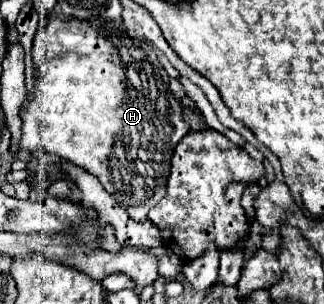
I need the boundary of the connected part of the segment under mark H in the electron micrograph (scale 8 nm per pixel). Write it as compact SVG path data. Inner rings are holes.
M48 16L44 30L40 30L34 38L34 62L38 82L28 110L20 112L20 146L30 152L42 148L94 174L102 182L104 190L118 200L126 200L128 196L128 216L136 222L144 222L148 218L148 210L156 206L166 194L170 156L174 154L178 140L182 140L182 136L186 136L186 132L190 130L188 124L182 120L182 104L172 96L168 88L170 78L160 66L154 50L144 40L132 38L122 22L82 22L76 18L64 20ZM128 66L140 72L140 80L134 84L128 80Z

